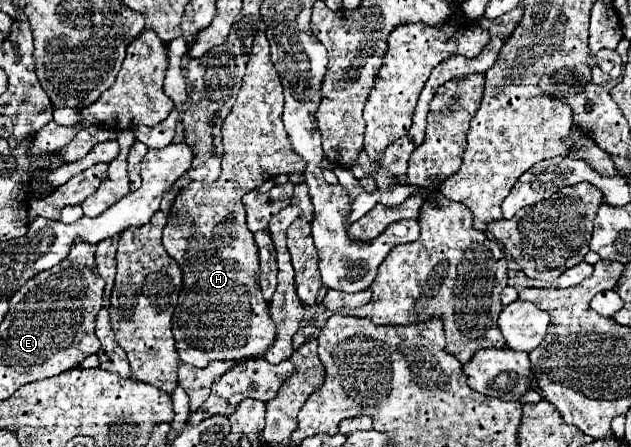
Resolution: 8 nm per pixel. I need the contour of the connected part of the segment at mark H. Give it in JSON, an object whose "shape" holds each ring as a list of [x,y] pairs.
{"shape":[[[259,32],[255,34],[255,42],[253,42],[253,50],[251,50],[251,56],[249,56],[249,62],[247,62],[247,72],[243,76],[243,84],[241,84],[241,90],[237,94],[237,102],[233,104],[231,112],[227,114],[227,118],[223,120],[223,126],[221,126],[221,134],[223,134],[223,162],[221,162],[221,176],[213,182],[213,184],[201,184],[201,182],[189,182],[187,186],[183,186],[179,192],[177,192],[177,198],[171,206],[171,212],[167,216],[167,226],[163,230],[163,246],[167,250],[167,254],[171,258],[177,260],[177,264],[181,266],[183,270],[183,290],[179,294],[179,302],[175,306],[175,314],[173,314],[173,336],[175,336],[175,344],[177,344],[177,352],[181,356],[183,362],[191,364],[191,366],[197,366],[197,368],[203,368],[207,366],[209,362],[213,360],[243,360],[243,358],[249,358],[249,356],[261,356],[261,352],[269,350],[273,346],[273,340],[275,340],[275,324],[269,316],[269,304],[263,300],[261,296],[261,286],[257,284],[257,272],[259,272],[259,256],[257,256],[257,244],[253,240],[253,232],[247,228],[247,220],[245,220],[245,208],[241,204],[241,198],[245,192],[249,190],[255,190],[259,188],[263,182],[279,176],[279,174],[301,174],[305,170],[305,162],[301,156],[297,156],[291,148],[291,142],[289,142],[289,136],[283,128],[283,122],[281,122],[281,114],[283,114],[283,86],[281,86],[281,80],[279,80],[279,74],[277,70],[273,68],[273,62],[271,62],[271,52],[269,52],[269,40],[265,36],[265,32]]]}

